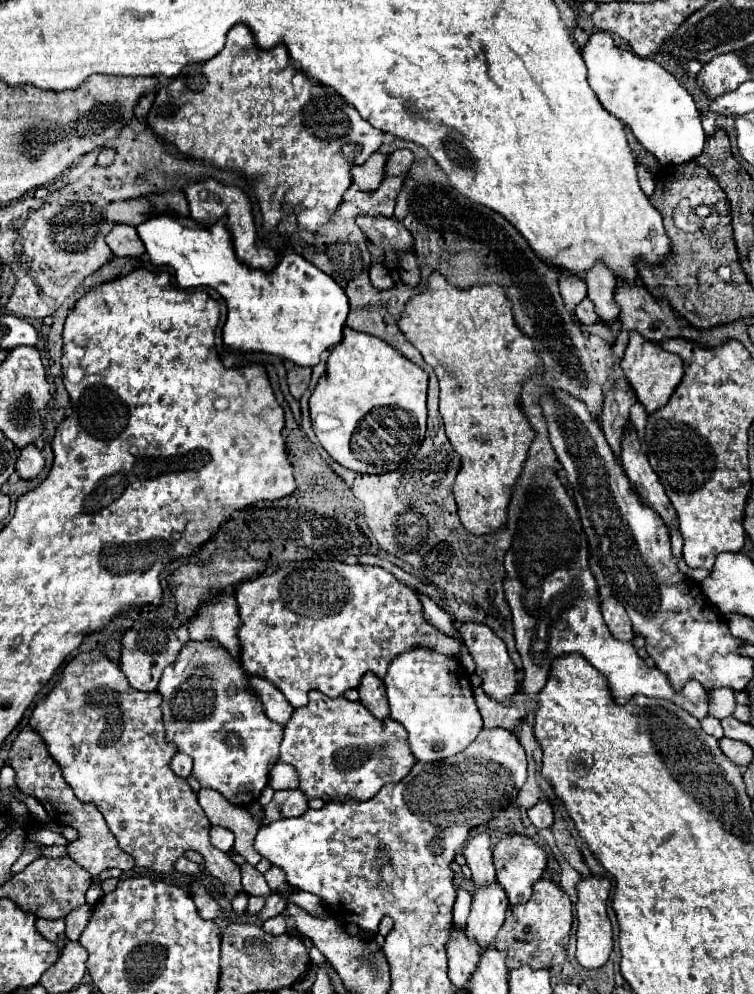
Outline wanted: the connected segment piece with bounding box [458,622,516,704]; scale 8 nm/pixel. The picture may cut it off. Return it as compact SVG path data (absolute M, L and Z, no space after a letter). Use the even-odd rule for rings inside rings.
M466 622L460 626L458 630L462 634L462 640L466 642L474 662L476 662L476 674L482 678L482 688L490 698L496 698L498 702L508 704L510 698L516 692L516 666L512 662L512 658L506 652L506 644L484 624L476 624L476 622Z

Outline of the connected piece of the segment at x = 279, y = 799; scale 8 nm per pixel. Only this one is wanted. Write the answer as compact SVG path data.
M302 790L274 792L274 798L270 800L270 804L264 810L266 810L264 822L300 816L300 814L304 814L308 810L308 798L304 796Z

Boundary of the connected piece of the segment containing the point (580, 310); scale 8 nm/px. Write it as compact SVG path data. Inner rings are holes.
M584 298L584 300L576 306L574 314L576 314L576 318L578 318L578 322L580 322L580 324L590 326L590 324L596 324L596 322L598 322L596 312L594 312L594 306L592 306L592 302L590 302L588 298Z

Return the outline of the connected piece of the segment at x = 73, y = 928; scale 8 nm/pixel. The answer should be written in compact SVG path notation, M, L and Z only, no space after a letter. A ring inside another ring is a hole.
M90 904L80 906L80 910L72 910L72 914L68 914L68 918L66 918L66 938L68 940L78 940L82 930L86 928L90 916L92 916L92 906Z

